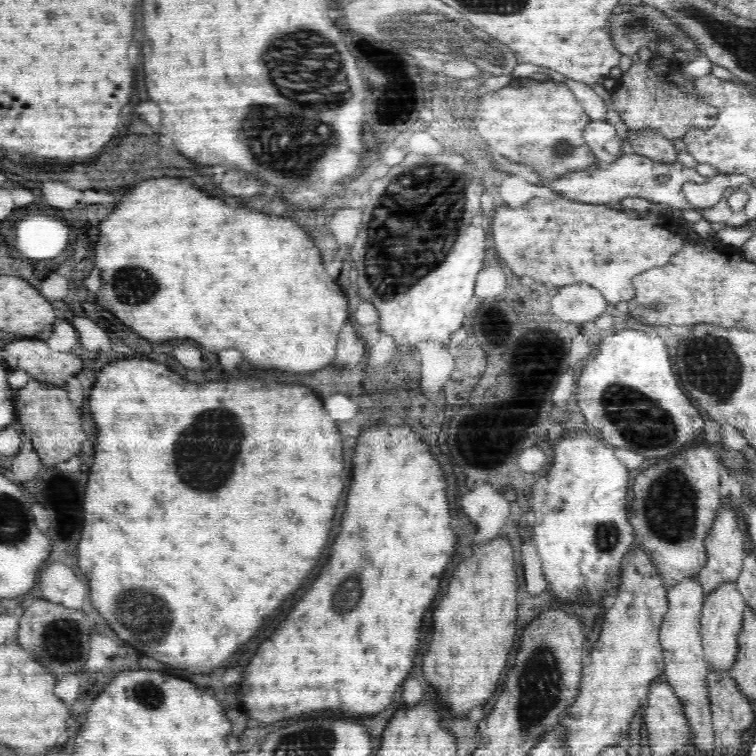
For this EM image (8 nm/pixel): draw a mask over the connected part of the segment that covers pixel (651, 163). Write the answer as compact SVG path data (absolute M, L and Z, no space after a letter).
M634 152L626 153L618 160L605 166L597 167L596 165L588 171L568 174L564 179L554 183L542 183L542 181L538 180L538 186L553 190L570 201L590 205L604 205L614 200L620 201L629 197L637 197L652 203L669 205L674 209L696 209L686 200L685 194L682 193L682 186L686 182L706 184L708 177L698 174L695 169L686 168L679 161L662 163Z

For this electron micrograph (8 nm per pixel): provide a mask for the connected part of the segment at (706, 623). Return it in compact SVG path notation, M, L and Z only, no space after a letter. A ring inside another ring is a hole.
M737 583L722 584L716 591L706 596L701 610L701 635L704 661L708 670L717 676L728 676L730 669L735 666L739 658L739 632L743 628L745 602L742 593L738 590Z

